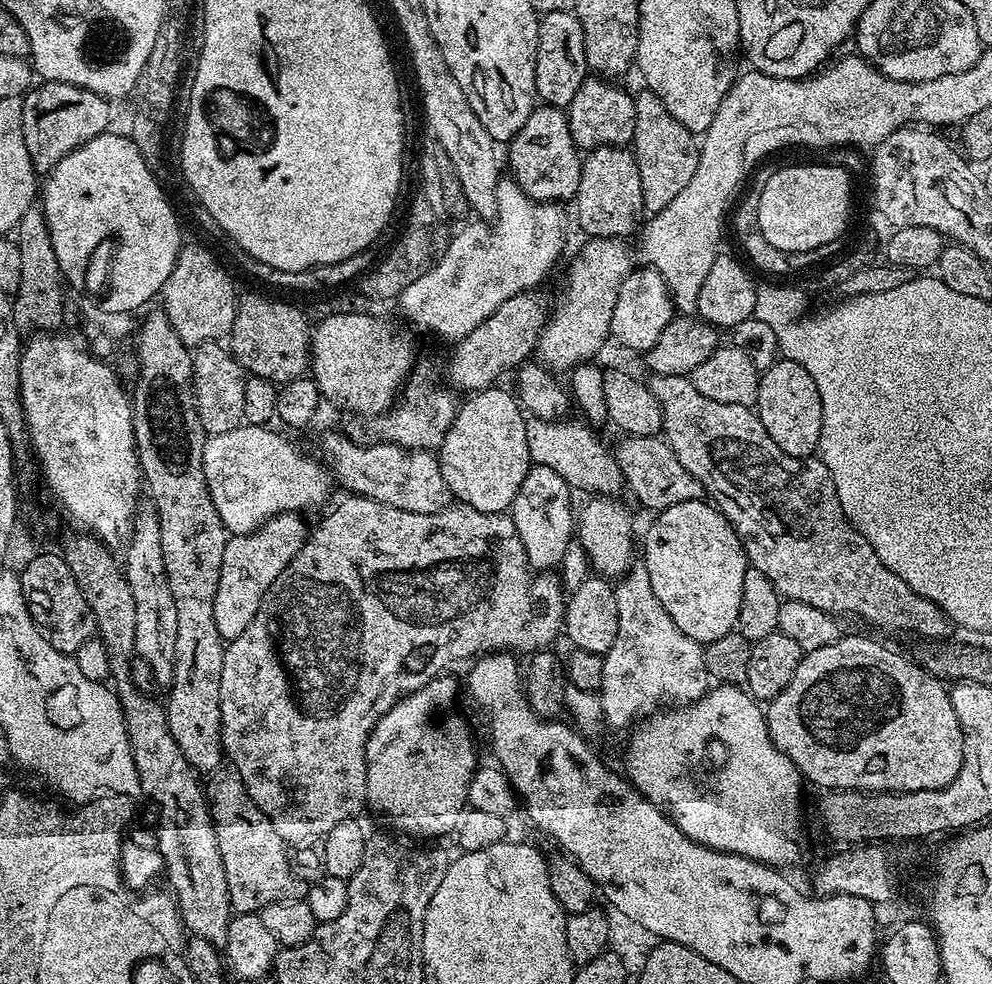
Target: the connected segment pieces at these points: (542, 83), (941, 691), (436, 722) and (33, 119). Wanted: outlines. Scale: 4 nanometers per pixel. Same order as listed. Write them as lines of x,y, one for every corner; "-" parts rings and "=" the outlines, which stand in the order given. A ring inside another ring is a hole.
575,11
543,13
538,26
538,50
534,70
537,97
545,105
561,110
567,109
574,94
578,94
578,86
582,86
582,82
587,80
589,75
584,35
=
841,635
840,639
830,642
828,646
818,646
818,650
806,652
800,659
798,670
794,670
794,678
784,690
766,704
768,733
778,746
794,762
805,781
813,780
820,790
839,790
842,792
913,792
914,790
938,790
954,782
954,774
958,774
958,764
964,757
964,735
962,726
958,726
958,714
954,714
954,706
948,697
949,689
927,668
907,660
900,652
871,640
868,636
=
441,674
417,692
409,692
374,726
366,742
367,807
389,816
398,827
412,836
444,836
453,831
466,811
468,787
478,757
472,745
468,724
455,712
456,684
=
57,80
40,82
23,97
21,106
22,138
25,139
26,150
29,151
30,162
37,173
48,171
70,154
78,146
82,146
98,134
109,131
112,120
113,105
89,88
79,88
77,84
67,84

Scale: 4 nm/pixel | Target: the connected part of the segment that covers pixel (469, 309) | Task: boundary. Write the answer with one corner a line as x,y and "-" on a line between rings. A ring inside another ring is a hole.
501,178
496,193
498,210
496,219
491,221
490,226
485,227
483,223
475,222
476,224
466,225
457,236
455,233
440,259
401,292
398,305
409,320
409,325
417,324
449,342
461,340
483,320
490,318
490,314
494,314
494,310
498,310
502,302
514,298
519,292
537,289
540,286
538,284
547,278
548,271
555,266
556,259
564,248
564,235
568,232
568,216
560,209
563,207
556,202
530,198
511,178

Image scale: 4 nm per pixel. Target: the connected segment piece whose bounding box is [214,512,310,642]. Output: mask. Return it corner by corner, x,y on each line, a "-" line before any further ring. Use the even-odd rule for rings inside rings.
283,512
274,518
264,521
260,527
244,536
229,535
226,550
222,553
222,574
218,574
218,594
214,594
214,626
218,626
218,634
225,642
238,638
254,622
254,614
258,614
258,606
266,598
270,586
290,566
290,562
298,554
298,550
308,539
309,525
304,525
305,517
298,512

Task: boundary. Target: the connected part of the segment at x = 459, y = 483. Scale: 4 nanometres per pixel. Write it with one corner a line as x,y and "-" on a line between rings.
500,387
469,395
468,401
457,407
454,422
438,449
442,478
446,478
453,497
483,512
508,512
533,463
527,449
527,419
522,405
509,389
508,393

